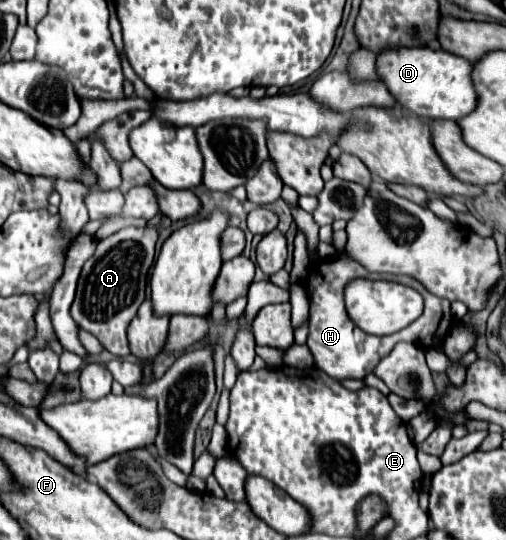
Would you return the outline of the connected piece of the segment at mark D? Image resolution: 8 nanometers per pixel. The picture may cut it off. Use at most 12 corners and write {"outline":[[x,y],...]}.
{"outline":[[431,48],[377,54],[377,76],[421,118],[475,110],[471,62]]}

